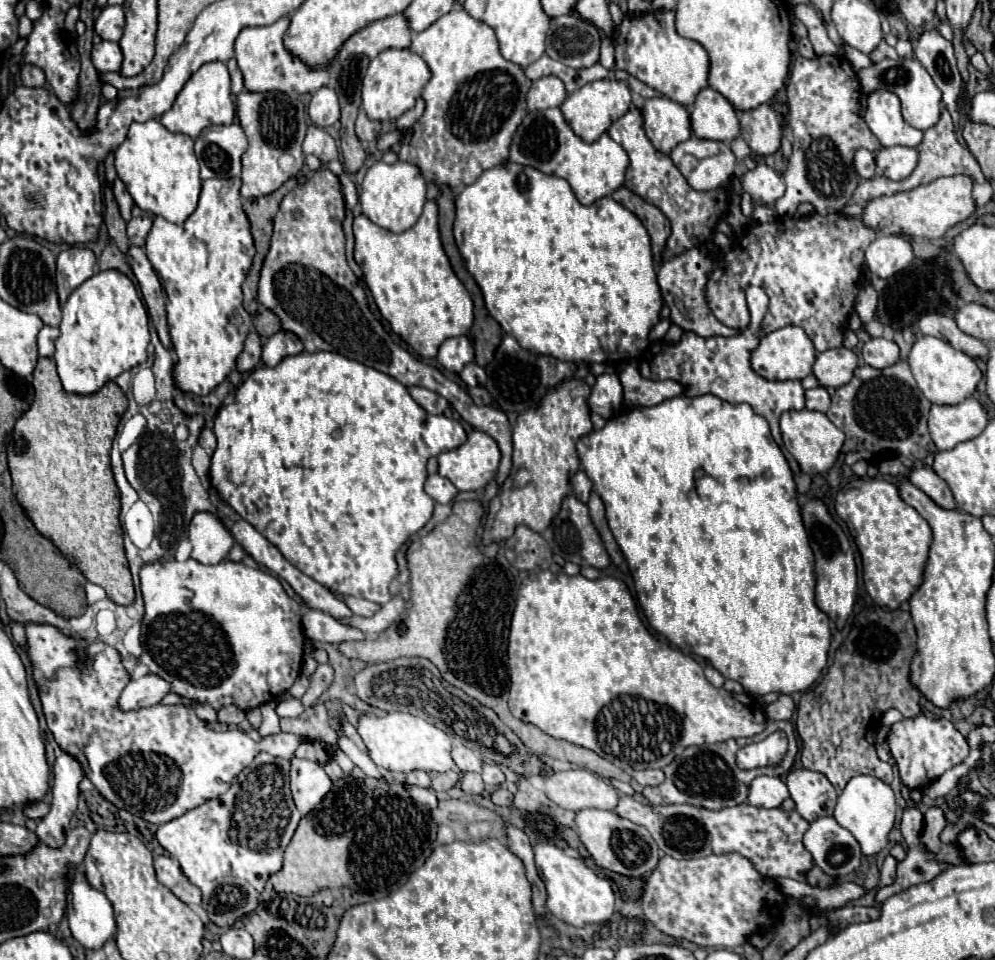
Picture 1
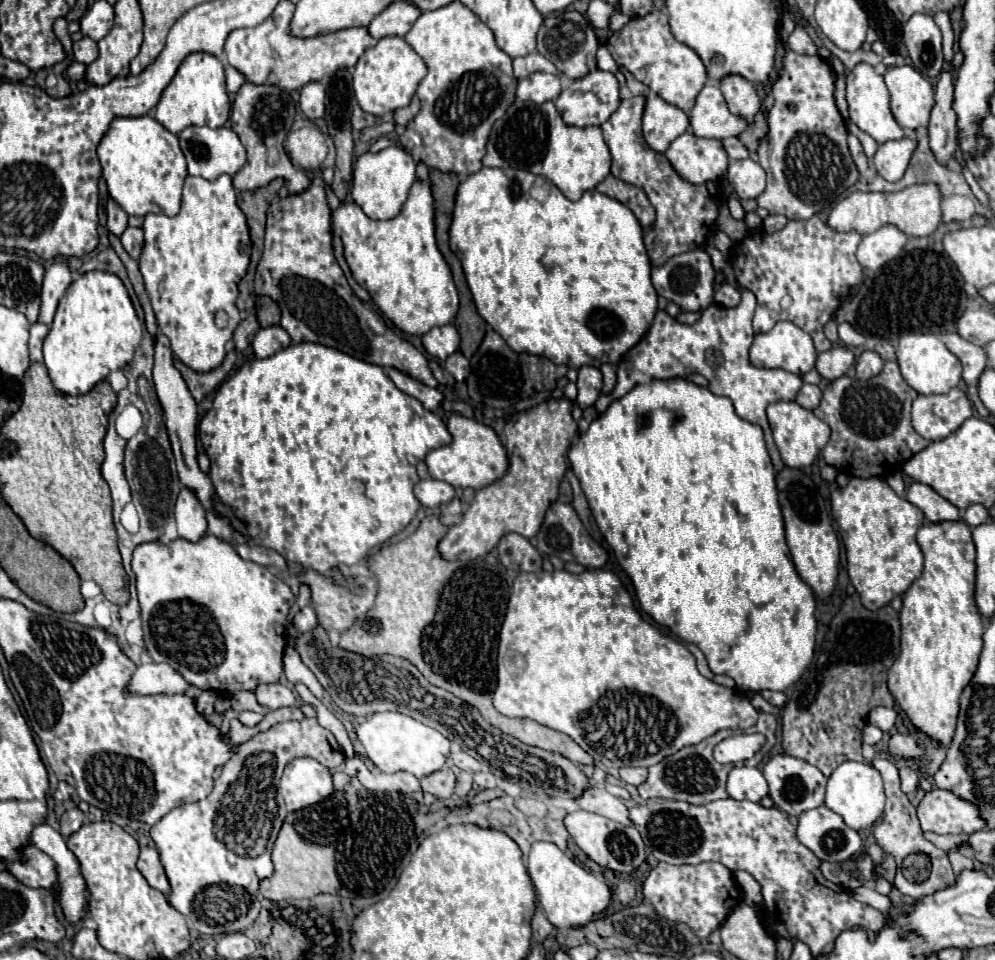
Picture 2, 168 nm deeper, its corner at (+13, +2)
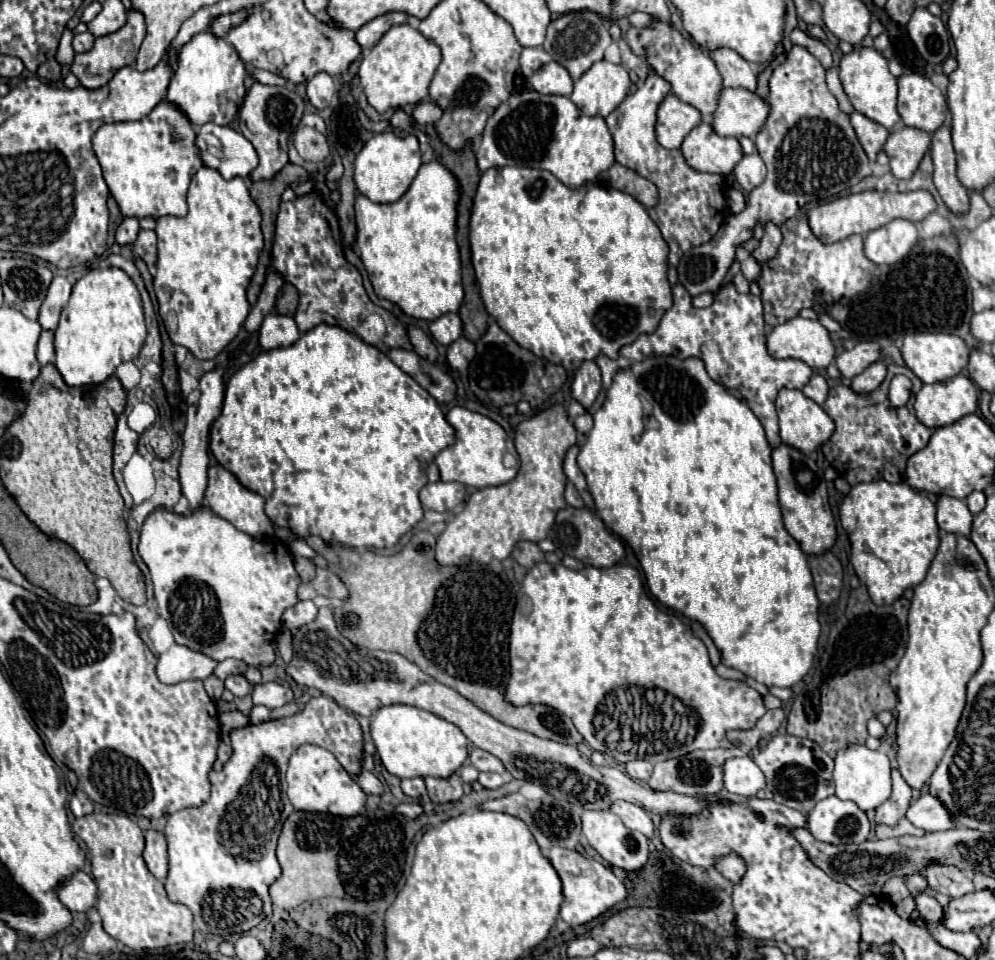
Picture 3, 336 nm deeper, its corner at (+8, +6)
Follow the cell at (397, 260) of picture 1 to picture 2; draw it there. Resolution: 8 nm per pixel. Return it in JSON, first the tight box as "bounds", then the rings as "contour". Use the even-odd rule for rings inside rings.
{"bounds":[332,181,459,335],"contour":[[[416,181],[398,217],[370,221],[356,203],[342,203],[332,213],[332,231],[344,243],[346,263],[378,309],[404,333],[424,335],[436,325],[454,321],[459,296],[452,273],[434,239],[434,201],[428,181]]]}

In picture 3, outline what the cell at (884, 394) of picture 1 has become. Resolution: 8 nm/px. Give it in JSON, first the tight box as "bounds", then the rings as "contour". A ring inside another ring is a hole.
{"bounds":[821,365,933,487],"contour":[[[889,365],[885,381],[873,393],[857,395],[857,393],[853,393],[851,387],[841,385],[841,383],[829,391],[829,395],[827,395],[825,403],[823,403],[823,409],[835,421],[835,433],[821,447],[821,451],[823,451],[825,459],[837,469],[837,473],[851,487],[857,485],[857,483],[863,483],[863,481],[877,481],[877,479],[885,479],[889,483],[901,483],[903,481],[907,459],[915,451],[923,449],[927,445],[931,433],[933,433],[929,427],[925,427],[915,417],[915,411],[913,411],[915,393],[921,387],[923,387],[923,383],[915,377],[915,373],[911,369],[899,367],[899,365]],[[897,373],[903,373],[913,383],[911,399],[901,409],[893,409],[889,405],[889,399],[887,399],[889,381]]]}

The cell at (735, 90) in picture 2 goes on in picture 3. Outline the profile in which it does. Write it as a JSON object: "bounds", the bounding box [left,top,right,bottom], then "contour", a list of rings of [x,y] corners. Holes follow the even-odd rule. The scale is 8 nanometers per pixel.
{"bounds":[709,47,757,91],"contour":[[[719,47],[709,51],[709,57],[713,59],[713,63],[717,65],[723,77],[723,87],[743,87],[743,89],[755,91],[757,77],[751,65],[737,51],[729,47]]]}

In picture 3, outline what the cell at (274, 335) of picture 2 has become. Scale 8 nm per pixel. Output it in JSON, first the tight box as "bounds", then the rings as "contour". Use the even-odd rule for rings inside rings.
{"bounds":[259,313,299,349],"contour":[[[271,313],[265,317],[259,329],[259,343],[263,349],[275,349],[275,347],[289,347],[293,341],[297,341],[299,329],[293,317]]]}

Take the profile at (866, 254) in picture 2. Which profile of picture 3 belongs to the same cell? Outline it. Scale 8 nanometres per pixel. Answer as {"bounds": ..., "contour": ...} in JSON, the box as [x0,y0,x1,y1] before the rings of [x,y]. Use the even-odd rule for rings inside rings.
{"bounds":[865,219,917,265],"contour":[[[893,219],[865,235],[865,255],[877,265],[895,265],[909,255],[917,239],[915,223],[907,219]]]}

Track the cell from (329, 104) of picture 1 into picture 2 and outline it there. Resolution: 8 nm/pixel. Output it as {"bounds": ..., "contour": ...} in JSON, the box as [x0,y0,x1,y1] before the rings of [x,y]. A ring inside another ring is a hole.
{"bounds":[300,83,326,121],"contour":[[[308,83],[300,89],[300,107],[302,113],[314,121],[324,117],[324,99],[326,99],[326,91],[320,83]]]}

